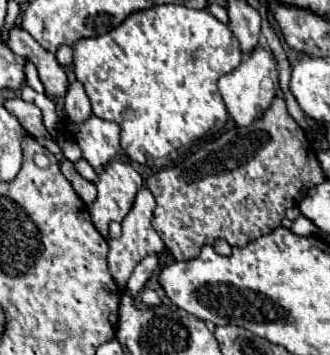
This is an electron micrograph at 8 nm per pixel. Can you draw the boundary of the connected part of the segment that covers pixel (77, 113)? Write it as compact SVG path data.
M75 79L69 85L69 91L65 95L65 113L69 117L69 121L85 121L91 115L91 105L87 99L87 93L83 91L83 85Z

